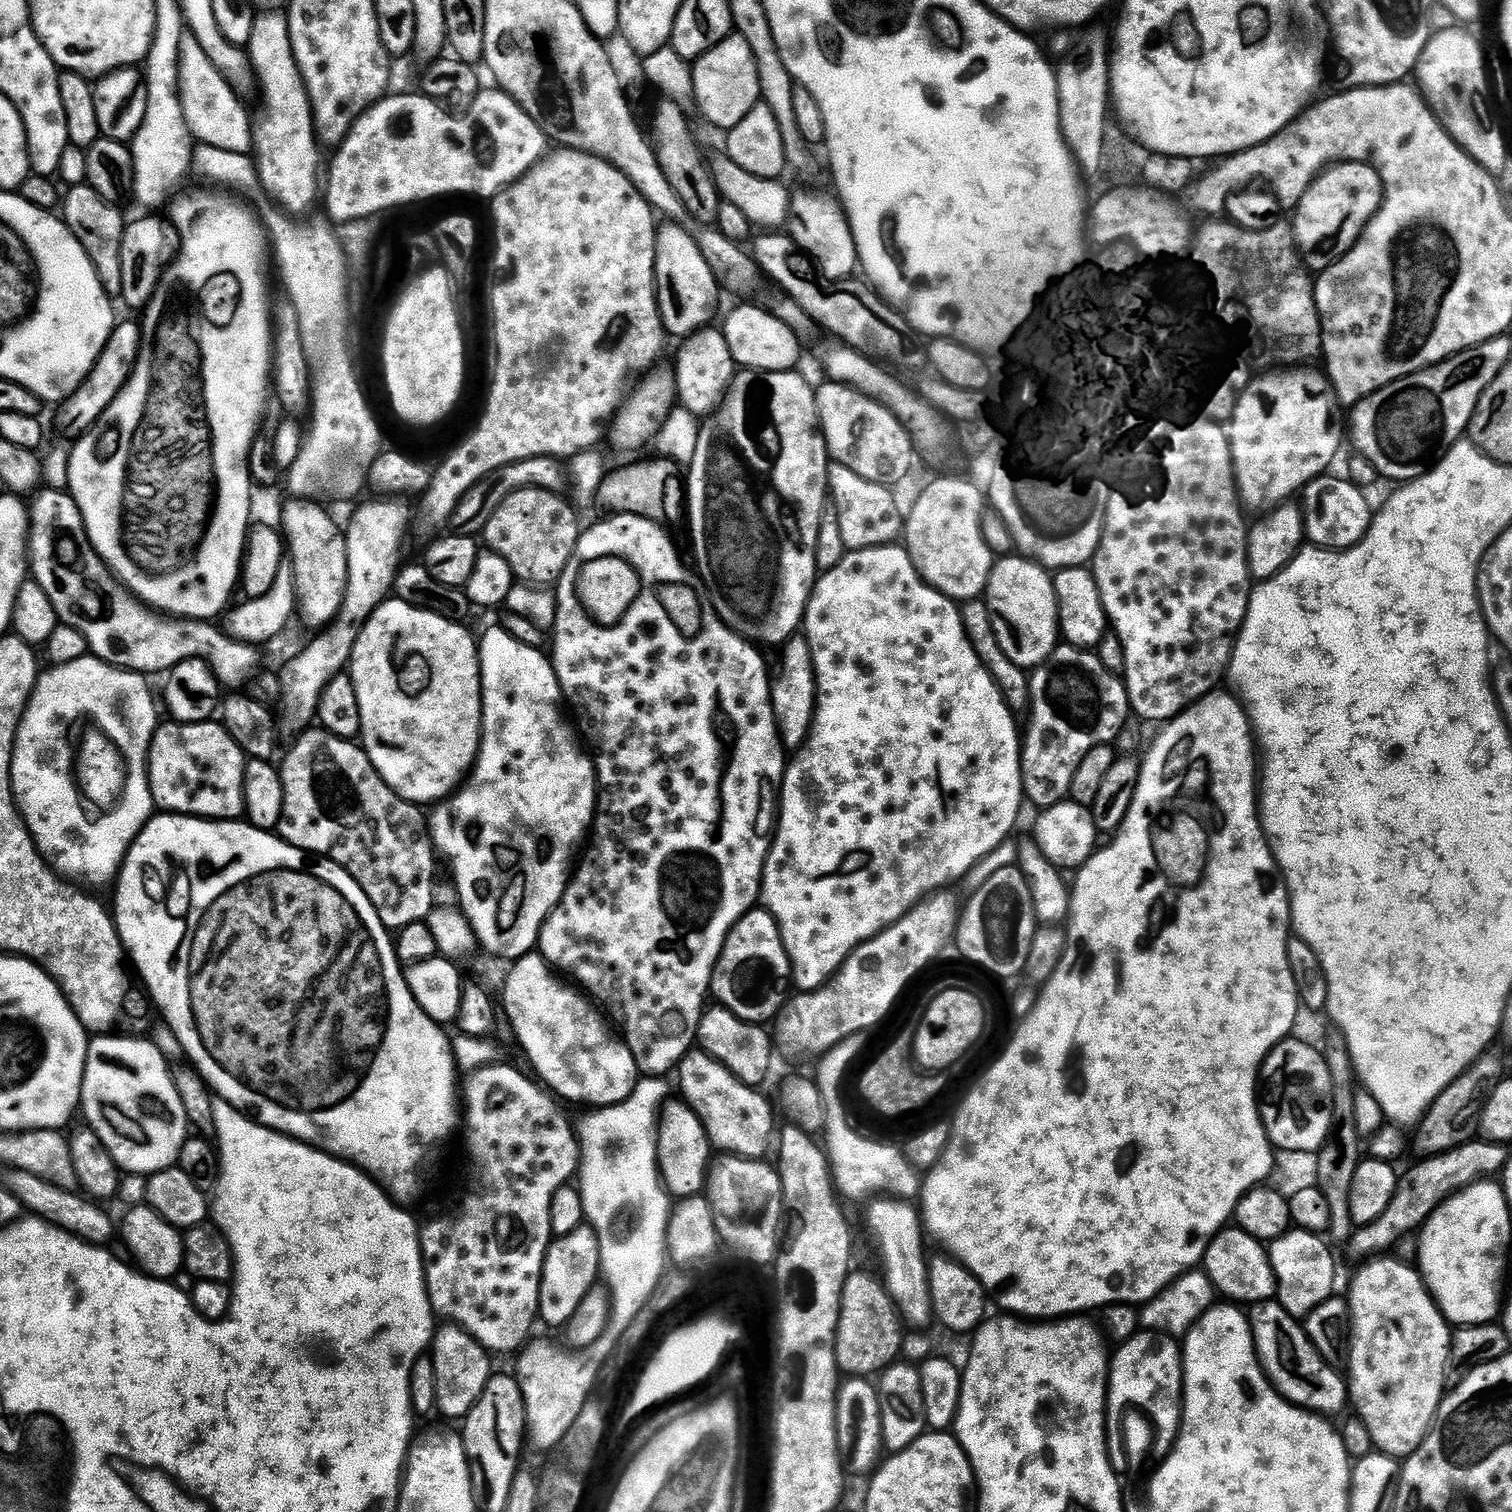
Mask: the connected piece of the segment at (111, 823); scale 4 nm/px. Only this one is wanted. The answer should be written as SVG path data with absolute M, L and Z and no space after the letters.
M91 654L78 658L78 662L66 662L66 666L52 666L49 672L41 671L36 678L36 685L28 705L24 707L22 722L16 731L16 741L12 751L12 784L20 784L20 796L24 792L40 792L40 796L56 796L60 803L60 812L56 812L58 820L64 820L64 804L74 795L70 780L74 773L74 740L72 744L72 727L79 720L93 720L101 733L116 745L116 751L123 767L132 775L132 784L128 784L130 792L126 793L113 808L113 815L120 816L120 824L116 820L104 820L104 828L96 828L94 822L84 820L80 816L80 808L76 808L76 844L68 844L68 852L60 848L54 854L55 869L63 877L70 880L82 878L96 884L108 885L119 875L120 866L129 846L136 841L136 836L148 823L154 812L152 791L148 785L148 751L158 727L156 720L156 700L152 697L152 688L145 677L138 672L127 672L124 668L116 668L99 660Z

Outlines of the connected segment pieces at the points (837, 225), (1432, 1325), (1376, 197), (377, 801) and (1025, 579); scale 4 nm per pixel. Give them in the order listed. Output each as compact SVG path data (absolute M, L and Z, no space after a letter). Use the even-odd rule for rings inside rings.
M796 192L792 198L790 235L805 256L823 276L831 280L846 280L857 271L860 259L848 217L839 203L824 200L808 192ZM796 220L796 221L795 221ZM792 228L792 229L791 229Z
M1388 1254L1381 1255L1379 1258L1369 1259L1356 1272L1356 1277L1352 1280L1352 1289L1346 1293L1348 1301L1348 1309L1352 1315L1352 1327L1350 1329L1350 1347L1346 1357L1346 1383L1350 1389L1350 1404L1354 1409L1355 1415L1362 1421L1366 1422L1366 1430L1370 1430L1370 1438L1372 1439L1375 1451L1385 1452L1388 1456L1397 1458L1407 1458L1413 1456L1418 1450L1418 1446L1422 1446L1422 1442L1426 1438L1426 1434L1432 1429L1432 1423L1436 1420L1436 1411L1440 1408L1440 1402L1446 1395L1446 1385L1444 1375L1448 1369L1448 1351L1452 1348L1452 1333L1444 1315L1440 1313L1440 1307L1436 1305L1432 1295L1428 1293L1427 1286L1424 1285L1424 1278L1420 1275L1415 1267L1412 1268L1408 1264L1403 1264L1400 1260L1391 1260Z
M1336 162L1313 175L1311 180L1312 185L1309 188L1307 185L1295 201L1296 213L1290 219L1290 227L1301 264L1309 273L1319 274L1356 243L1379 208L1383 188L1379 174L1369 163Z
M304 730L296 745L279 765L284 791L284 809L278 835L295 848L313 856L327 858L342 866L366 890L366 898L378 910L384 927L399 930L427 921L434 907L436 860L434 849L426 835L426 816L417 805L403 800L374 770L370 758L359 743L332 736L329 732Z
M1019 554L999 557L992 565L986 599L998 646L1006 650L1006 658L1025 670L1043 664L1060 636L1056 581L1049 569Z

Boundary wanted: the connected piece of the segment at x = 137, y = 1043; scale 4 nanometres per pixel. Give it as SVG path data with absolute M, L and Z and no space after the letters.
M115 1034L97 1035L88 1045L88 1057L86 1058L86 1066L84 1067L84 1085L82 1086L80 1103L82 1105L82 1116L84 1112L85 1122L83 1123L98 1136L102 1146L112 1156L113 1162L125 1173L126 1171L133 1172L136 1176L147 1178L151 1176L153 1172L161 1172L162 1170L173 1167L180 1159L182 1146L190 1138L190 1125L186 1118L186 1110L182 1106L182 1098L178 1098L173 1069L168 1069L168 1064L164 1061L163 1054L148 1041L148 1038L129 1038Z

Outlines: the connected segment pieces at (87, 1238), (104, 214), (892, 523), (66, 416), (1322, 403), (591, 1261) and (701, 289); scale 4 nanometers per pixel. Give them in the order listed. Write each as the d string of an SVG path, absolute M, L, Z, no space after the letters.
M15 1170L7 1173L6 1187L18 1198L21 1209L28 1208L33 1217L37 1220L44 1220L48 1224L58 1226L66 1230L71 1236L77 1236L82 1242L94 1244L97 1246L111 1245L113 1236L117 1235L118 1224L114 1219L111 1220L103 1212L99 1203L93 1202L88 1196L81 1194L79 1191L70 1188L59 1188L42 1178L34 1178L34 1174L26 1174Z
M87 183L69 187L67 191L62 196L63 223L68 225L74 238L82 242L82 250L86 250L106 294L113 298L122 297L122 238L126 219L119 212L121 209L103 200Z
M832 462L828 465L828 495L838 510L838 527L842 529L842 542L854 552L877 548L899 541L902 519L894 506L893 489L886 484L870 482L862 474L854 474L850 466Z
M121 319L112 330L112 337L106 342L104 353L98 358L94 370L82 382L82 386L70 397L59 405L60 428L71 438L79 438L96 425L96 420L118 398L118 394L126 386L136 369L136 360L141 355L142 328L139 323L132 320Z
M1280 370L1277 371L1280 372L1277 376L1253 379L1236 397L1236 408L1226 424L1226 431L1238 500L1247 511L1249 508L1252 512L1264 514L1283 505L1291 497L1288 496L1291 492L1299 493L1316 476L1325 475L1340 452L1340 436L1332 429L1333 401L1324 397L1329 395L1330 385L1323 375L1318 376L1308 371L1310 370Z
M591 1227L575 1228L570 1234L557 1236L548 1245L548 1253L544 1259L544 1277L540 1283L540 1314L544 1320L556 1330L563 1329L565 1324L574 1318L574 1310L582 1306L589 1290L597 1287L600 1275L600 1247L598 1238Z
M664 222L656 233L656 297L664 331L669 337L687 338L709 327L720 304L722 285L711 272L694 238L676 224Z

